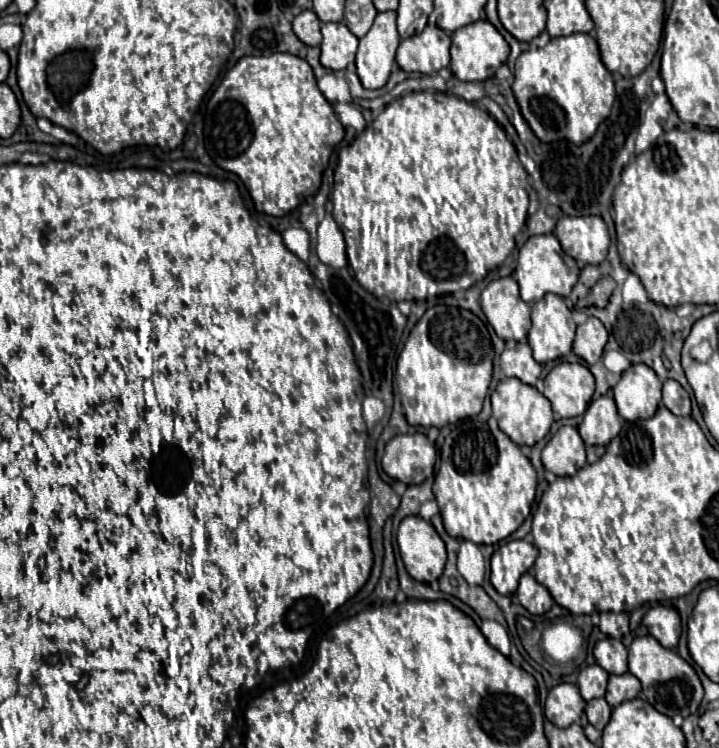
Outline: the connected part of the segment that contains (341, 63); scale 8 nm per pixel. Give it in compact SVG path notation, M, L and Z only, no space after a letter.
M330 22L330 24L322 24L322 54L320 54L320 62L324 68L338 72L344 70L350 62L354 62L356 58L356 50L358 50L358 38L348 30L348 26L344 22Z

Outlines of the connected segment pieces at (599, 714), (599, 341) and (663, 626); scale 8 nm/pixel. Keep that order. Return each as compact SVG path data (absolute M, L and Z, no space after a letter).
M598 698L598 700L592 700L586 704L586 716L588 716L588 722L598 730L602 732L604 726L610 722L610 716L612 716L612 708L608 706L608 702L604 698Z
M588 318L576 330L574 352L586 364L596 364L602 358L602 354L604 354L606 342L608 342L608 330L604 328L604 324L598 318Z
M654 606L644 618L648 634L654 636L664 648L674 650L680 638L680 616L672 606Z

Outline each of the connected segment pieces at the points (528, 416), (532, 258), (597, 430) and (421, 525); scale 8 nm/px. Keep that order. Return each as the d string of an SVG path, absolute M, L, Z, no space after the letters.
M508 378L500 382L492 394L492 416L498 420L500 430L518 446L534 446L548 432L554 422L554 412L550 402L532 386L516 382L516 378Z
M544 234L544 236L532 236L518 254L518 266L514 270L514 278L520 286L520 296L524 298L524 302L534 304L540 298L544 298L544 294L552 292L558 296L568 296L570 290L574 288L576 280L578 280L580 268L576 264L574 258L570 258L568 254L564 254L564 250L560 248L558 240L554 234Z
M610 396L592 400L578 432L586 446L608 446L608 442L620 432L622 420L616 412L616 404Z
M408 516L398 528L398 548L408 574L430 584L440 578L446 564L446 546L434 526L420 516Z

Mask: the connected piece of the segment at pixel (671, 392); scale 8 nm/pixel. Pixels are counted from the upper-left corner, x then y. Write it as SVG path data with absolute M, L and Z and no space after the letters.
M676 380L664 382L662 404L676 416L690 416L690 396Z

